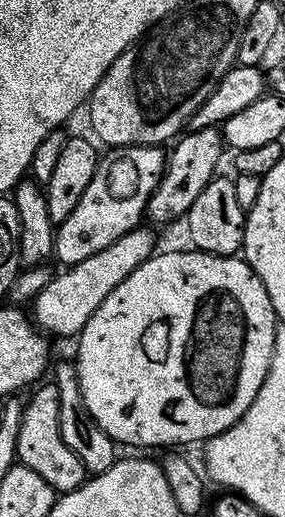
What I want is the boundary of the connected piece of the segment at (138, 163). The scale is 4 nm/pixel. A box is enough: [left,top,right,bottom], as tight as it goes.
[56,146,167,267]

